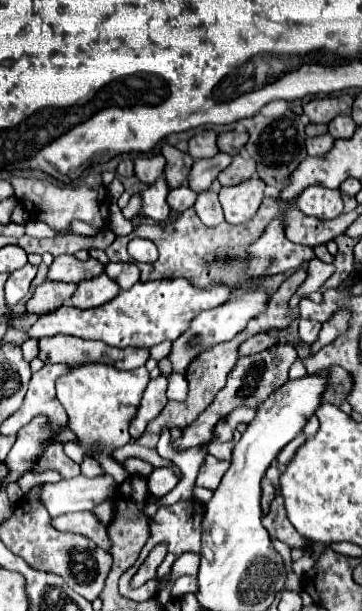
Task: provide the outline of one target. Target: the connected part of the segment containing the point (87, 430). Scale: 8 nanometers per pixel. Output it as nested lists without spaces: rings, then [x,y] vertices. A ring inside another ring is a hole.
[[[80,365],[74,367],[72,373],[60,377],[56,381],[58,401],[66,409],[68,427],[76,435],[78,445],[82,447],[86,457],[92,457],[100,463],[104,473],[110,473],[116,481],[124,481],[128,473],[114,459],[114,449],[130,443],[130,423],[136,417],[136,409],[140,405],[140,397],[148,387],[148,371],[146,367],[138,367],[132,371],[118,371],[108,365]]]

